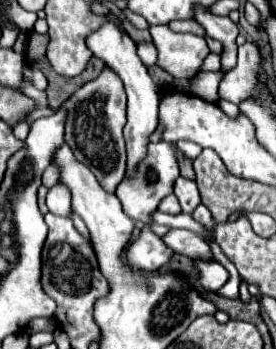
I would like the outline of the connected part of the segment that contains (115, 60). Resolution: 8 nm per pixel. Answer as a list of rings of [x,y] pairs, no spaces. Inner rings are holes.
[[[106,20],[98,30],[94,30],[86,38],[86,46],[90,48],[90,52],[96,58],[102,58],[110,68],[114,68],[118,72],[118,76],[122,76],[122,82],[124,82],[124,88],[126,88],[126,94],[128,94],[128,122],[126,122],[126,128],[124,128],[126,154],[128,154],[126,176],[134,176],[138,164],[146,156],[150,136],[154,134],[154,130],[158,126],[158,104],[160,104],[160,98],[162,98],[160,88],[150,80],[150,74],[146,72],[146,66],[138,58],[136,42],[122,28],[118,28],[118,24]]]

